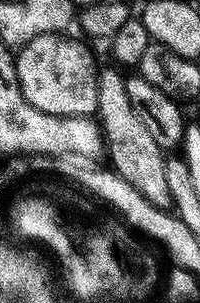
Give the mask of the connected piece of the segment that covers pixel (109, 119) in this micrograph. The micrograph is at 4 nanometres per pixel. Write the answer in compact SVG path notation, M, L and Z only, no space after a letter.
M110 69L99 74L99 91L97 92L99 105L97 118L101 123L106 143L109 145L109 154L111 150L110 169L120 174L133 188L137 188L137 192L141 192L141 196L145 196L149 204L170 211L173 205L166 176L168 159L157 144L157 140L153 140L153 135L146 130L141 116L133 112L129 104L129 92L124 75L119 75L122 73L118 69Z

